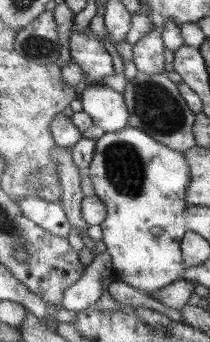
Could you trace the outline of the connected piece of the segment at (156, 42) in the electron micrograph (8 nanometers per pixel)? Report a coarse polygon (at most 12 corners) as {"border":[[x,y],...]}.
{"border":[[157,28],[132,45],[136,71],[164,73]]}

